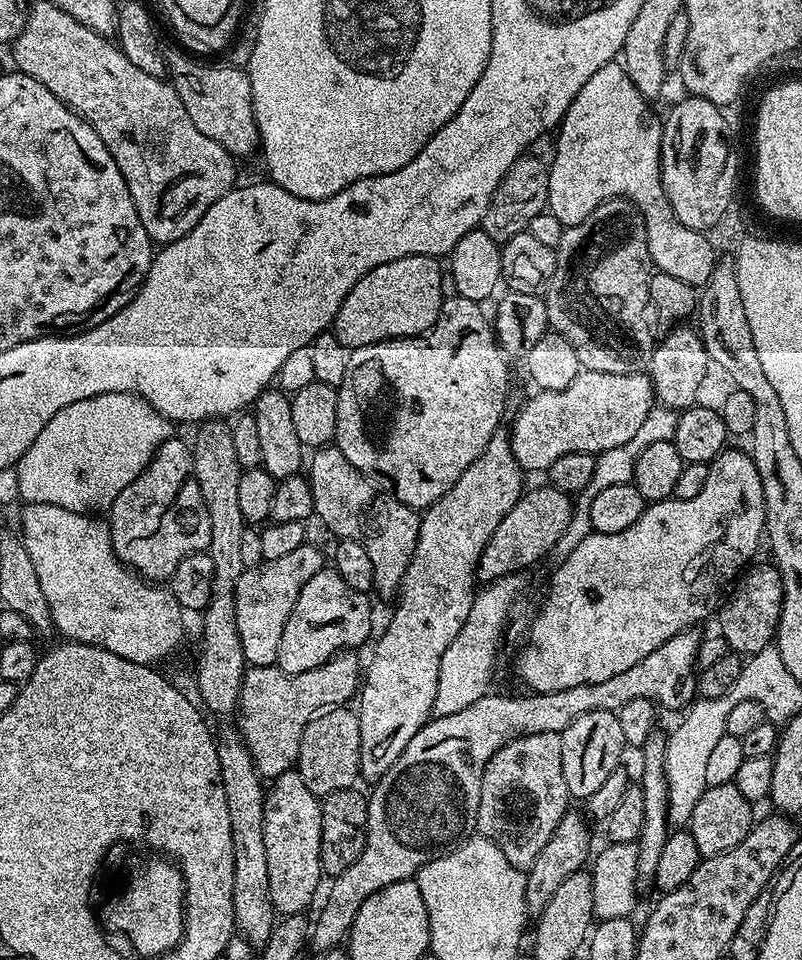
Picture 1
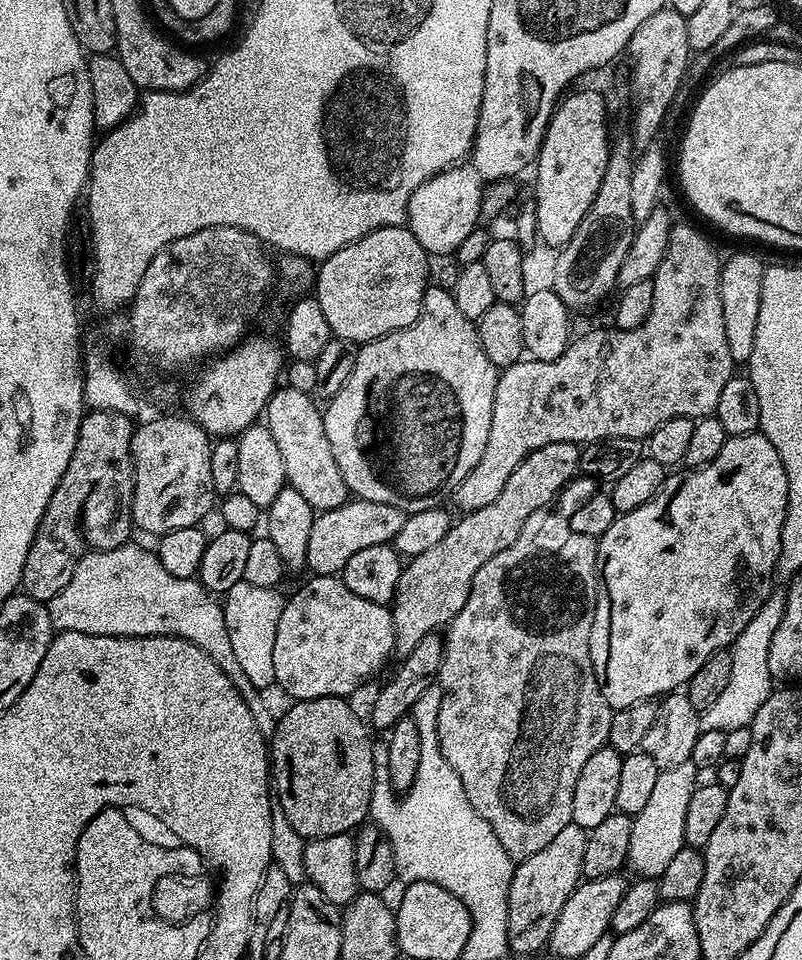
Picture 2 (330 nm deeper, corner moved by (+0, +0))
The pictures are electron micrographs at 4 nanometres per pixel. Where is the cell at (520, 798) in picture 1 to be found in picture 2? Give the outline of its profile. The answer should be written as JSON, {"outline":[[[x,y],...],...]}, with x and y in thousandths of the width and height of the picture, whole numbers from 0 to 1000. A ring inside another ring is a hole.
{"outline":[[[675,531],[661,535],[651,552],[646,552],[646,560],[641,560],[631,573],[616,577],[616,581],[611,581],[611,585],[606,585],[606,590],[591,598],[591,610],[586,610],[586,623],[581,623],[581,631],[571,635],[569,643],[556,651],[551,663],[554,684],[546,705],[550,724],[546,735],[546,777],[566,806],[576,810],[576,823],[581,823],[586,840],[591,840],[591,844],[596,844],[596,848],[611,856],[611,865],[621,869],[621,877],[626,877],[631,890],[643,898],[661,894],[661,890],[671,890],[671,885],[677,885],[700,867],[701,860],[713,857],[716,819],[721,819],[721,806],[726,806],[726,798],[731,798],[736,785],[757,776],[761,748],[766,741],[756,727],[751,727],[751,719],[746,715],[736,685],[736,652],[741,652],[746,611],[746,563],[741,558],[721,556],[721,552],[708,547],[708,539],[702,532],[688,532]]]}

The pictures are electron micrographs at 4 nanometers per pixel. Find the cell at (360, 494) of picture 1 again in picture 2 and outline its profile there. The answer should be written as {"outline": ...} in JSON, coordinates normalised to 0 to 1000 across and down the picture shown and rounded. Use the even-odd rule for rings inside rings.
{"outline":[[[358,402],[345,403],[334,416],[332,441],[342,460],[347,460],[347,470],[352,472],[352,482],[357,484],[357,501],[395,534],[414,532],[436,521],[426,490],[416,481],[411,460],[406,456],[404,435],[400,426],[394,426],[390,414],[377,406]]]}

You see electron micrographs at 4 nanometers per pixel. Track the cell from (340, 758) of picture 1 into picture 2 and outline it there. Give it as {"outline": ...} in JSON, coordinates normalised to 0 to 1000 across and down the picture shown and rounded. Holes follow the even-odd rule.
{"outline":[[[408,725],[406,727],[392,727],[390,729],[372,729],[360,732],[355,740],[354,747],[350,745],[344,752],[344,763],[337,768],[337,813],[342,818],[342,829],[347,840],[357,848],[362,859],[379,872],[380,876],[395,875],[397,873],[411,873],[416,869],[428,867],[438,868],[448,864],[460,853],[459,841],[466,832],[464,820],[469,817],[469,792],[464,789],[464,771],[459,768],[461,758],[458,753],[449,751],[449,746],[434,734],[435,730],[426,725]]]}

